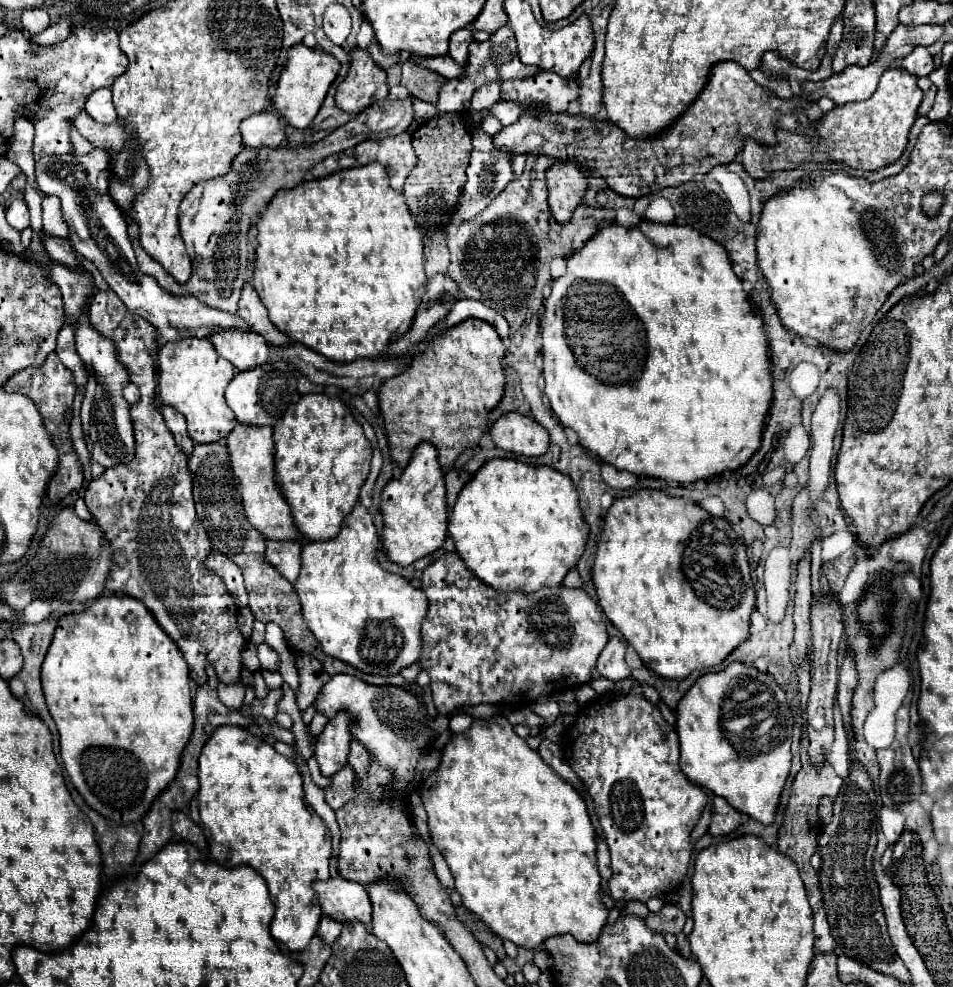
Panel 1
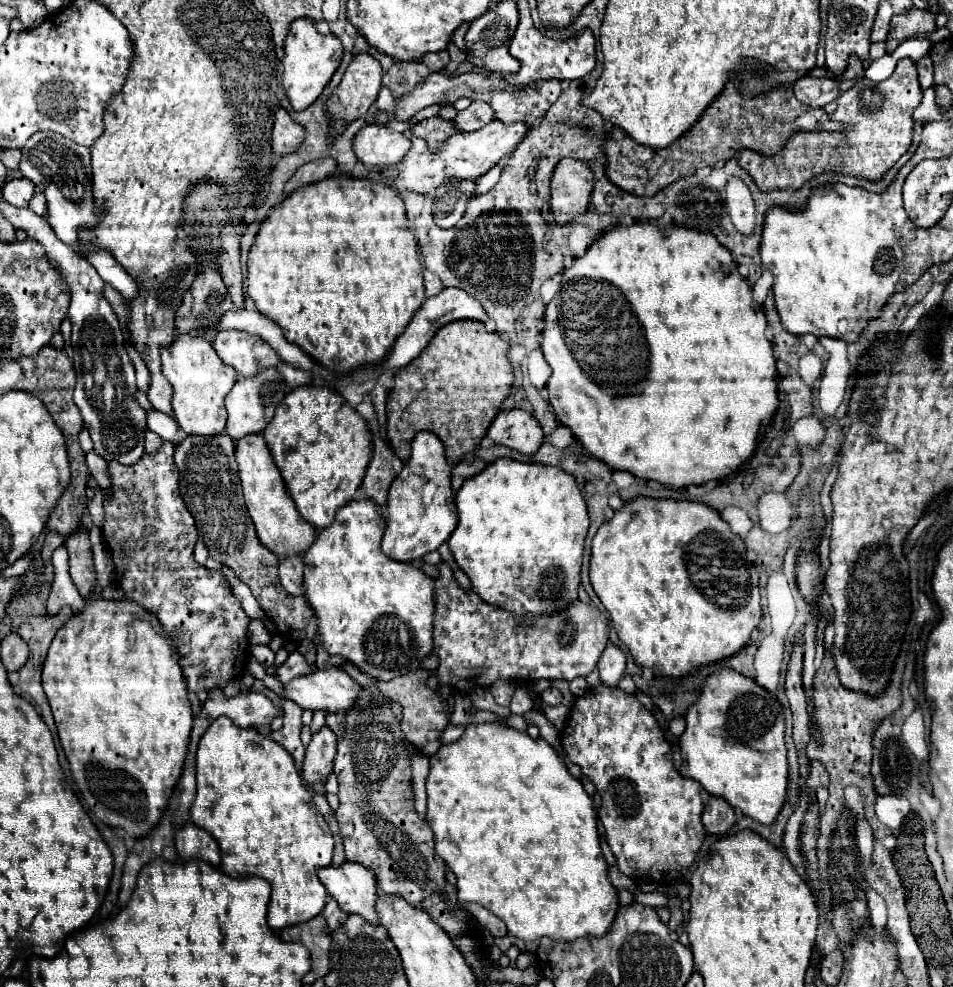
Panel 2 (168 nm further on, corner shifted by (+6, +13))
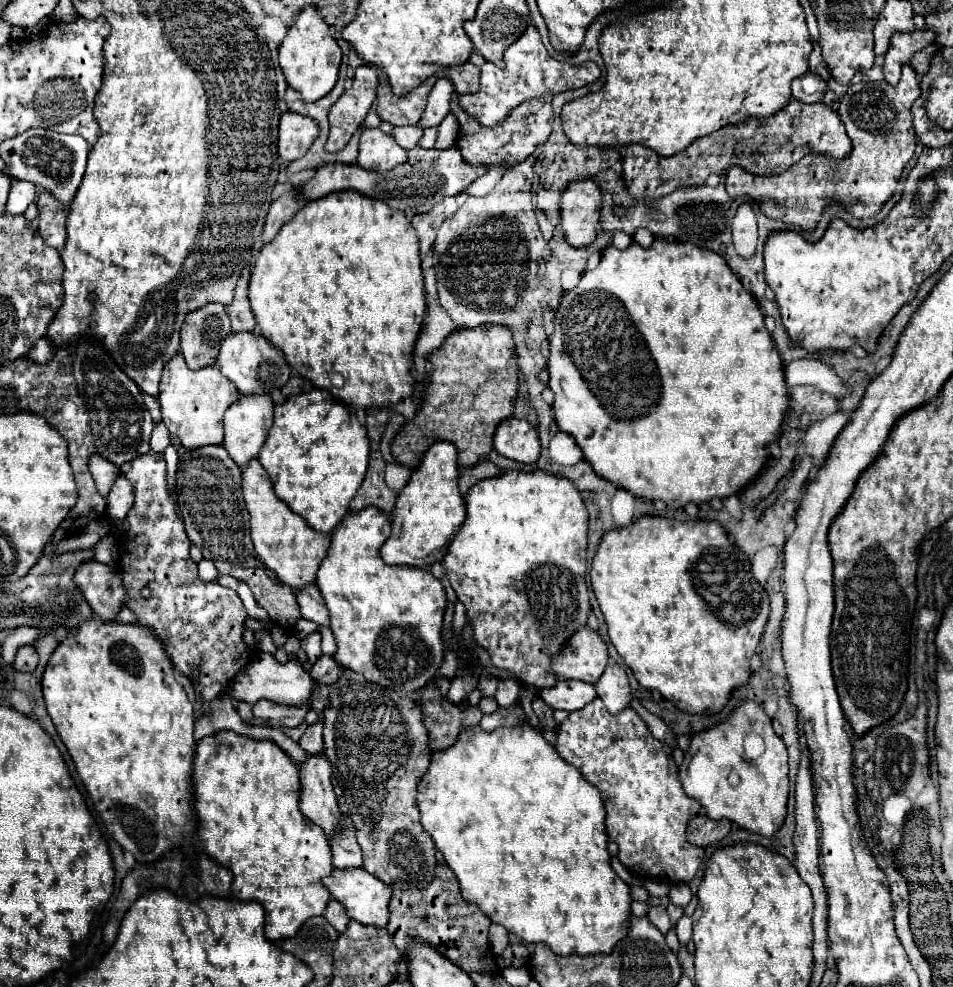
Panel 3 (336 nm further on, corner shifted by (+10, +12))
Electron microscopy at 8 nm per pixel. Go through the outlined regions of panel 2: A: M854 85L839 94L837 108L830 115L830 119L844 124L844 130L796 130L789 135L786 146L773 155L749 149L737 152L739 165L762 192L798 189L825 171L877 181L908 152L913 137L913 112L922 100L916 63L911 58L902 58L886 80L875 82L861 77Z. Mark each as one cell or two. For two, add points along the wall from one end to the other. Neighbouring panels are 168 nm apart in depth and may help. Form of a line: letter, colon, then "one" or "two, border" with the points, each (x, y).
A: one

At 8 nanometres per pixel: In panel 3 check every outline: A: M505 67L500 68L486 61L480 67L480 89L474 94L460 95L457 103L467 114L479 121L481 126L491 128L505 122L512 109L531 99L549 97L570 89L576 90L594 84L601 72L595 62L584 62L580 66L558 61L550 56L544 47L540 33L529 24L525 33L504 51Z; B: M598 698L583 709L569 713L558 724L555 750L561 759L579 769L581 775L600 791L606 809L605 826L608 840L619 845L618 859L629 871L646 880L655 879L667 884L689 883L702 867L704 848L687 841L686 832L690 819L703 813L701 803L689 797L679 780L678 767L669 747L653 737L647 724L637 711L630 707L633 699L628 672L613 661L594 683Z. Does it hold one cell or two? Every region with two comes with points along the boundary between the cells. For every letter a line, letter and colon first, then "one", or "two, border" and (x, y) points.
A: one
B: two, border (597, 698), (611, 713), (616, 713), (629, 706)

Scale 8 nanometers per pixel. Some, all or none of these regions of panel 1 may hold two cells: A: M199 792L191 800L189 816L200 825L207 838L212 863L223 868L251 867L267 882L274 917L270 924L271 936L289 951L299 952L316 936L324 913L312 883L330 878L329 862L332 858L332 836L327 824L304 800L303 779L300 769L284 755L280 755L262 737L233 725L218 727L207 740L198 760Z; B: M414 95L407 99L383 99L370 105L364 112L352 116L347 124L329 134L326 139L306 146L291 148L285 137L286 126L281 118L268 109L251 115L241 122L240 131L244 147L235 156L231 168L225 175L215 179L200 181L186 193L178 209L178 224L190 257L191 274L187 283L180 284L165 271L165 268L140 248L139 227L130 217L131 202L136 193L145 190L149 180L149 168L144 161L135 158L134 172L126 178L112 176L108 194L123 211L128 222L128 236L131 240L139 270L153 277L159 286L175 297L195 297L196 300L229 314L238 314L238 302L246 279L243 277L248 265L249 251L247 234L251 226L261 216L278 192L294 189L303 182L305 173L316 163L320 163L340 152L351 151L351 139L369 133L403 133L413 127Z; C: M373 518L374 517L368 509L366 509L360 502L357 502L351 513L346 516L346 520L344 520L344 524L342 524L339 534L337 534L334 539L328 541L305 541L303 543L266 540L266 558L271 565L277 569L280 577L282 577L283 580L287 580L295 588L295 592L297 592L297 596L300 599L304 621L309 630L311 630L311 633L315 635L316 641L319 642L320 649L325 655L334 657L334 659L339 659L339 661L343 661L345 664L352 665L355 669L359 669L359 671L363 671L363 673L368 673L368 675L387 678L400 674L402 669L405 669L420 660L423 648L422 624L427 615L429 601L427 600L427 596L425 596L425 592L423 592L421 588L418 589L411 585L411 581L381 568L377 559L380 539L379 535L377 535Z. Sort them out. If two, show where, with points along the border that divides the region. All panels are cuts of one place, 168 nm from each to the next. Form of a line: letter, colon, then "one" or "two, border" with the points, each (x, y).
A: one
B: two, border (286, 145), (284, 144), (276, 148), (244, 146)
C: two, border (303, 543), (300, 552), (300, 569), (293, 584)

